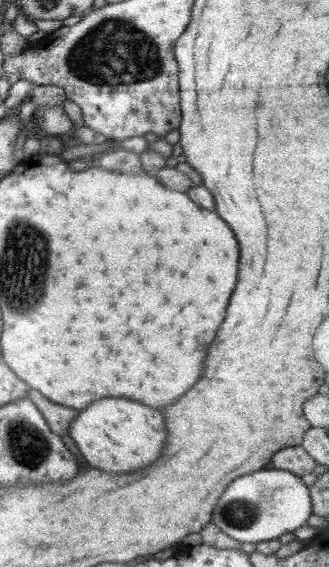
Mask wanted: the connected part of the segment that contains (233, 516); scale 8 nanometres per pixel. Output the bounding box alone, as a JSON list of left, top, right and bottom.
[212,469,312,544]

